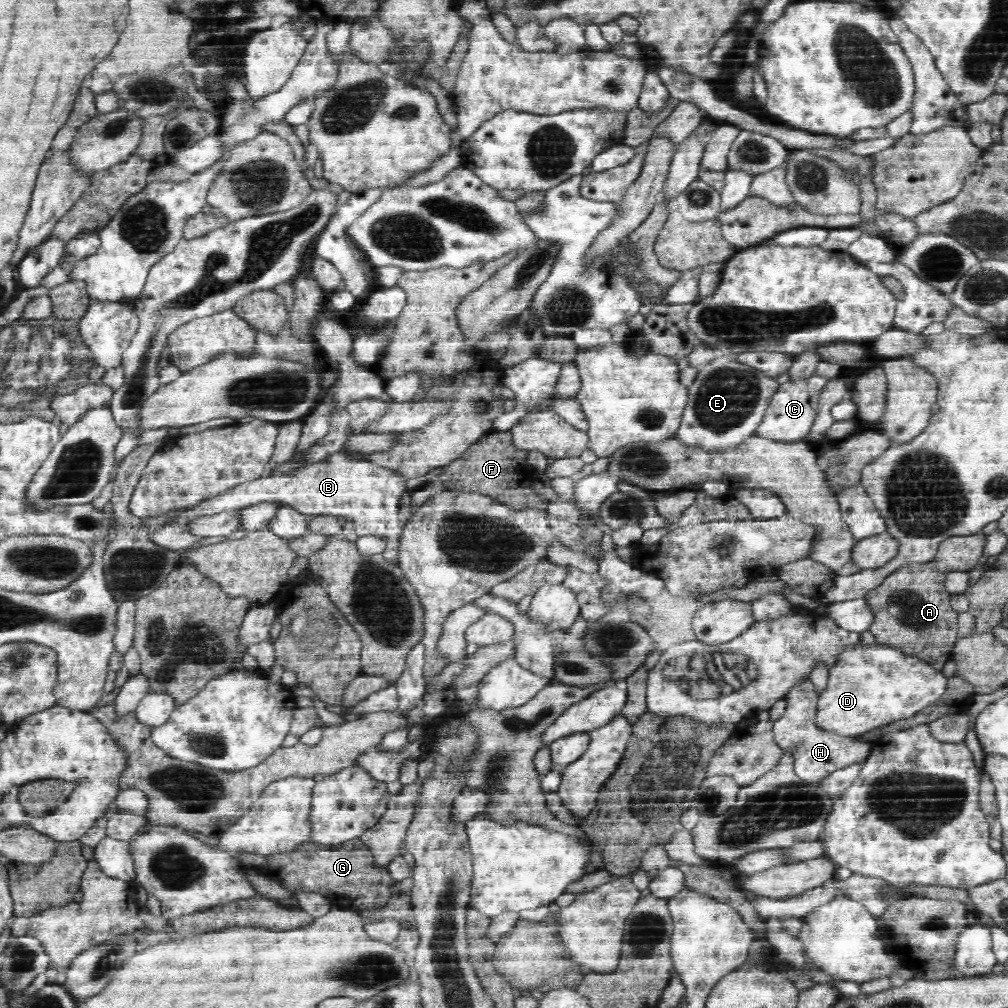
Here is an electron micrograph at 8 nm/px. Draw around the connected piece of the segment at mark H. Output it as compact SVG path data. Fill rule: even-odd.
M808 680L797 684L789 690L785 696L787 707L785 712L774 721L772 736L774 742L780 745L782 750L796 750L794 752L794 773L808 783L818 783L822 778L828 776L838 768L850 766L850 764L861 763L866 760L870 753L870 743L862 742L855 737L840 736L835 732L814 730L815 716L819 696L814 685Z

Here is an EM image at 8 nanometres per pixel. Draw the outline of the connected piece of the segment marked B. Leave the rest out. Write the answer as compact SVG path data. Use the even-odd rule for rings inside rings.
M343 452L328 456L322 462L316 462L306 468L287 475L268 475L248 481L200 503L185 514L181 524L192 521L194 516L212 514L212 512L236 511L246 505L261 502L289 504L303 515L330 515L344 517L352 522L358 537L363 535L382 535L389 539L389 548L398 548L400 526L398 511L401 495L407 492L405 480L398 478L392 471L386 471L374 464L346 460Z

